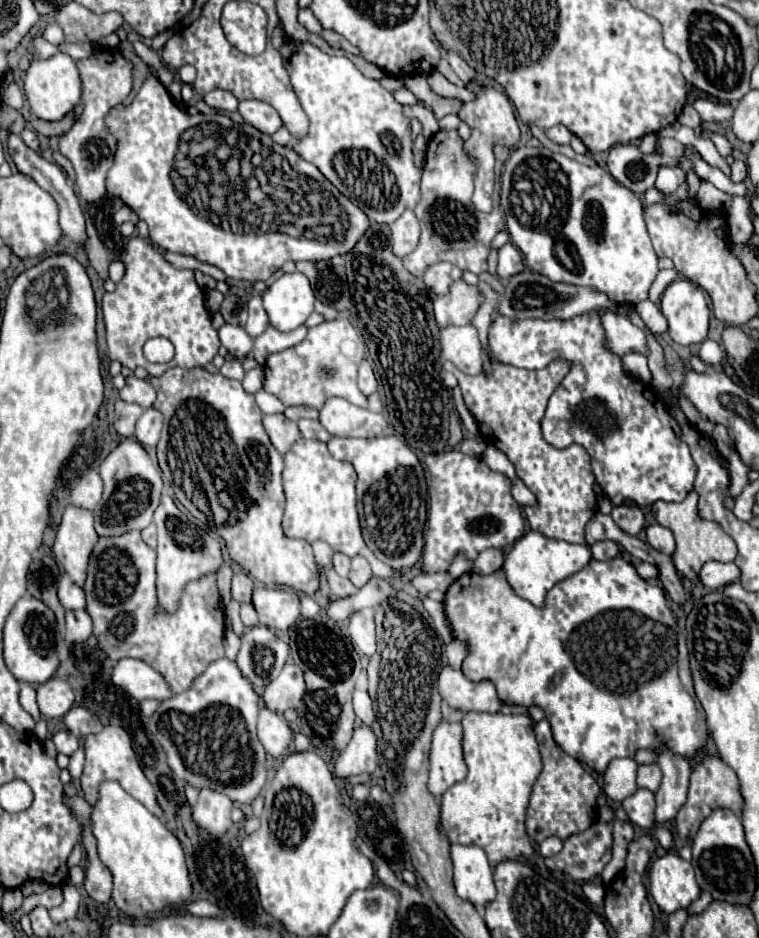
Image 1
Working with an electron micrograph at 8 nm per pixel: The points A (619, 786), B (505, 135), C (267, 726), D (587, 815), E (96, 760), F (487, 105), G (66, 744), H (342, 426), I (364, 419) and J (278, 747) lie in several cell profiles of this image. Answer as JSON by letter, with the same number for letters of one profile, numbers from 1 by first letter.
{"A":1,"B":2,"C":3,"D":4,"E":5,"F":2,"G":6,"H":7,"I":7,"J":3}

